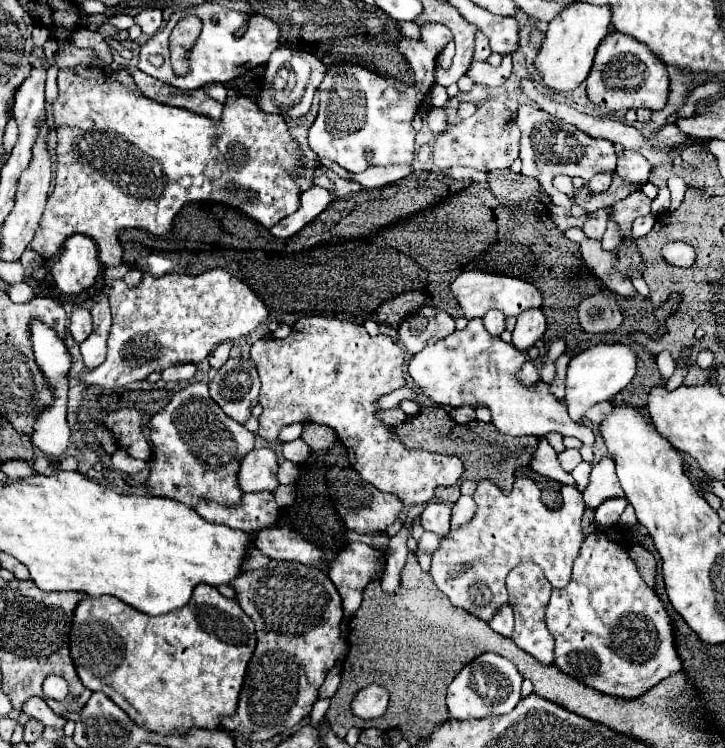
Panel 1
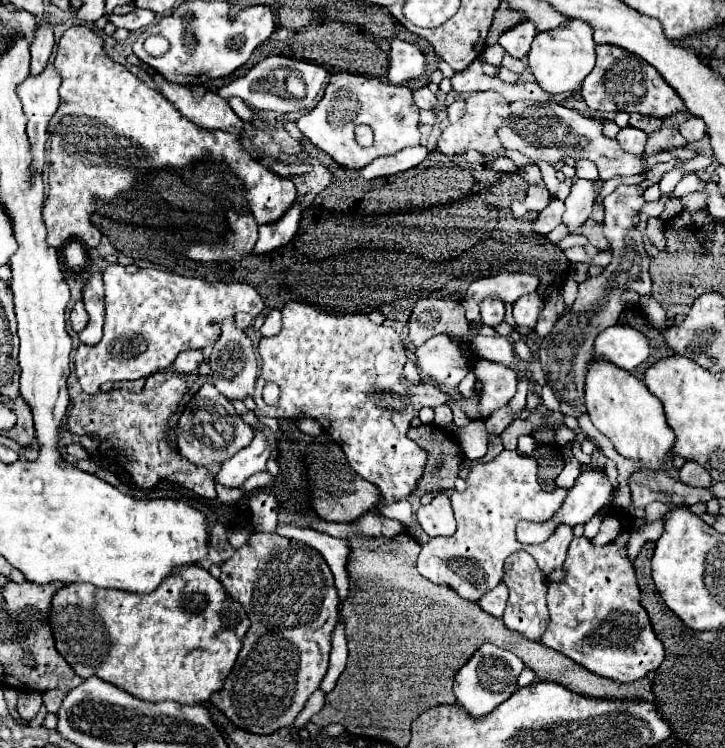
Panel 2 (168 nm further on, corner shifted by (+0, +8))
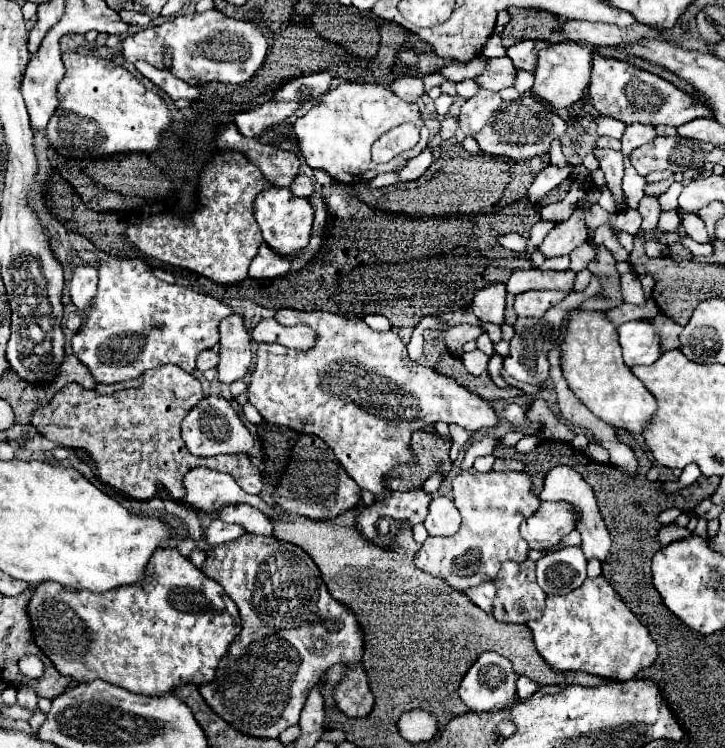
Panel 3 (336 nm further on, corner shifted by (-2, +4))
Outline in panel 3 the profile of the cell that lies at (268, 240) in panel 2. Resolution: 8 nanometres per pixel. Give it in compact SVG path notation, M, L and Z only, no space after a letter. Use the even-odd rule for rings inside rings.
M263 243L259 247L259 253L255 255L255 259L251 261L251 267L249 267L249 275L253 279L273 279L273 277L279 277L279 275L285 275L291 267L291 259L283 257L283 255L275 255L275 251Z

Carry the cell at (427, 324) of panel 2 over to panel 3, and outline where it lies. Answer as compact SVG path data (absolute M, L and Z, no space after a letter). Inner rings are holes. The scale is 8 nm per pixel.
M453 325L449 329L441 331L441 345L451 353L460 357L463 354L463 345L471 339L477 339L481 335L481 329L471 327L471 325Z

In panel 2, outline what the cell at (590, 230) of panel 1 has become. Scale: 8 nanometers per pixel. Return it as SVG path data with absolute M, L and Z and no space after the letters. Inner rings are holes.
M589 219L583 227L581 227L581 235L587 237L587 241L597 247L599 251L605 251L609 247L609 241L605 239L603 235L603 225L601 223L595 223L593 219Z

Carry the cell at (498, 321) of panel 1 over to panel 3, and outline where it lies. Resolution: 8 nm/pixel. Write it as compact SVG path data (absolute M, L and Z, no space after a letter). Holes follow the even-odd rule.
M495 283L477 291L471 307L475 315L485 323L503 325L505 321L505 285Z

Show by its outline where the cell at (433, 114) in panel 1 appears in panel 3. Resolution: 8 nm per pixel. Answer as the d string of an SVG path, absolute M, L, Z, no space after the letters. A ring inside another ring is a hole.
M401 77L395 83L391 83L389 89L393 89L401 99L405 99L409 103L417 103L425 95L423 81L415 79L415 77Z

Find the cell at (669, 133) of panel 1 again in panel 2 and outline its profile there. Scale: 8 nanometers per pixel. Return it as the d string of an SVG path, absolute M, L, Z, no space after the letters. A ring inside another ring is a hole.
M691 117L685 123L681 123L679 131L687 139L687 143L695 143L695 141L701 141L707 135L707 125L699 117Z

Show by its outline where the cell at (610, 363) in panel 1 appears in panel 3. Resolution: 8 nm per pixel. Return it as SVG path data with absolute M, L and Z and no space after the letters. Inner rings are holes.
M629 321L619 329L619 345L623 347L623 361L627 367L651 365L661 357L659 335L647 321Z

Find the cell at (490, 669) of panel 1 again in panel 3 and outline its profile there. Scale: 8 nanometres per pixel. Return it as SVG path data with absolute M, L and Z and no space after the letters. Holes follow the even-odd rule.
M485 651L463 677L461 687L459 687L459 697L475 713L499 711L515 701L515 697L517 697L515 685L517 685L517 673L513 669L513 663L507 657L503 659L503 655L499 655L495 651Z

